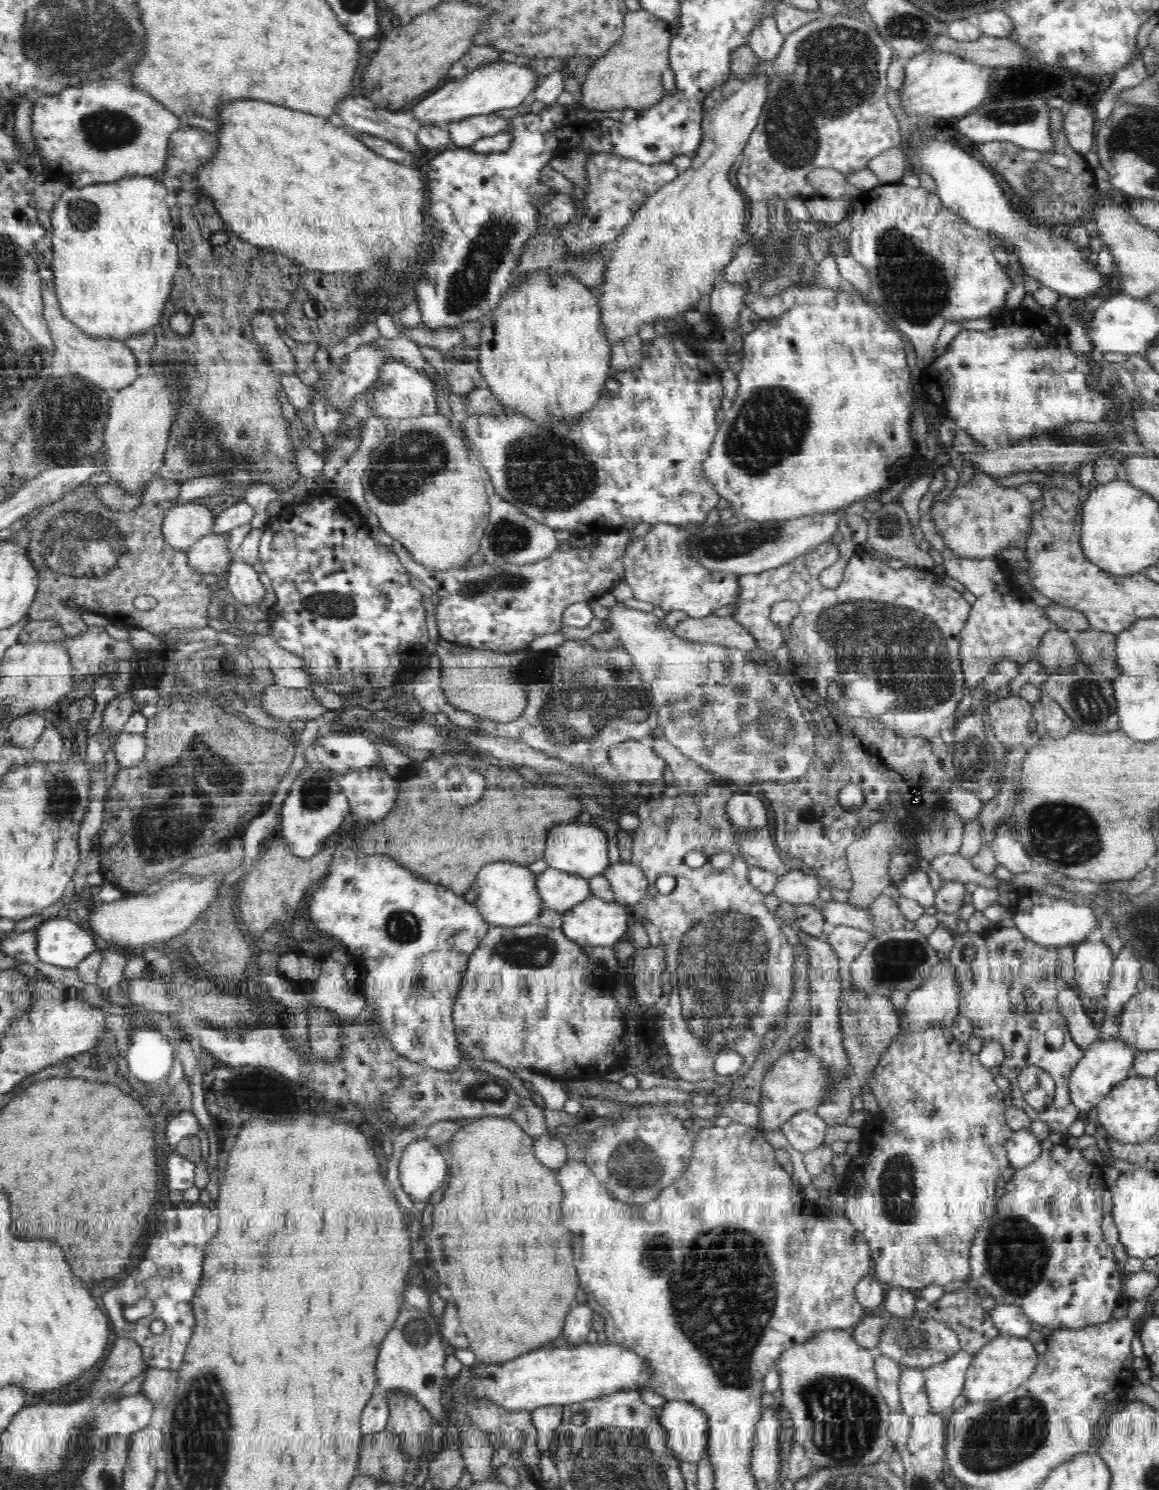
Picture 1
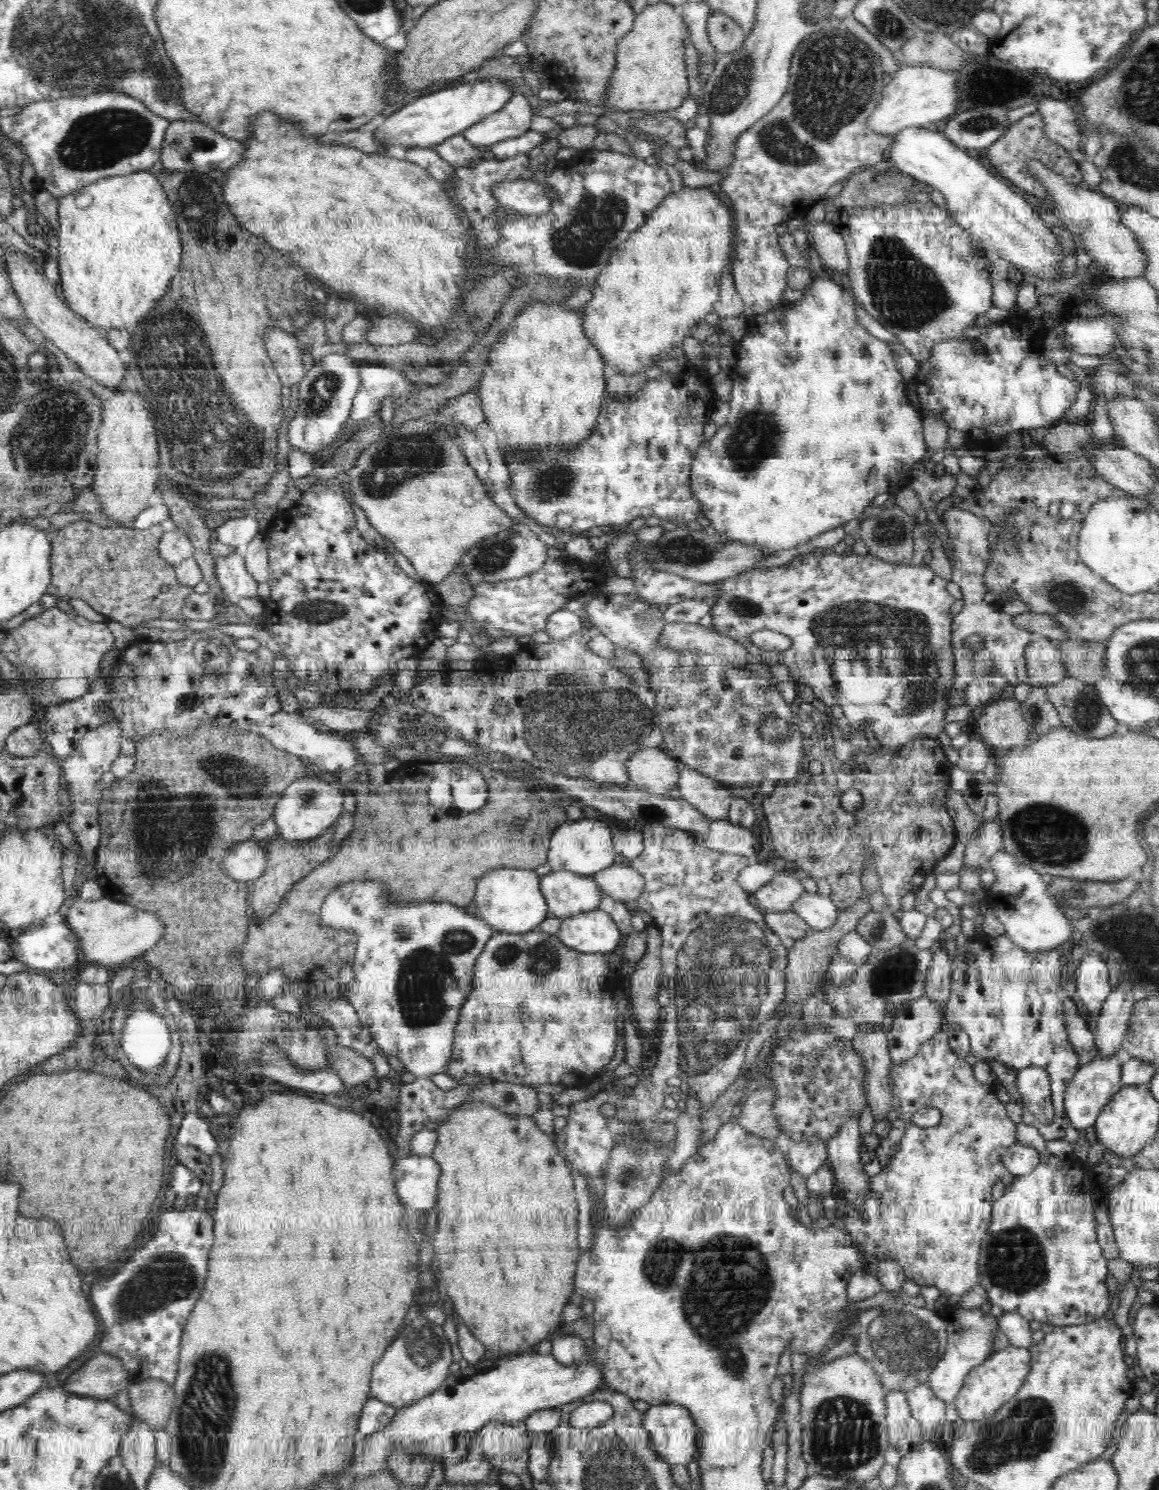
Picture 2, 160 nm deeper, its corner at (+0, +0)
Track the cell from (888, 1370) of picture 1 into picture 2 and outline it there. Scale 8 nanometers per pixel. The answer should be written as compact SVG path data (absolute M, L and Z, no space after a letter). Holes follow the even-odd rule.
M890 1389L885 1396L888 1426L887 1441L901 1456L912 1454L922 1442L922 1425L911 1415L906 1393Z

